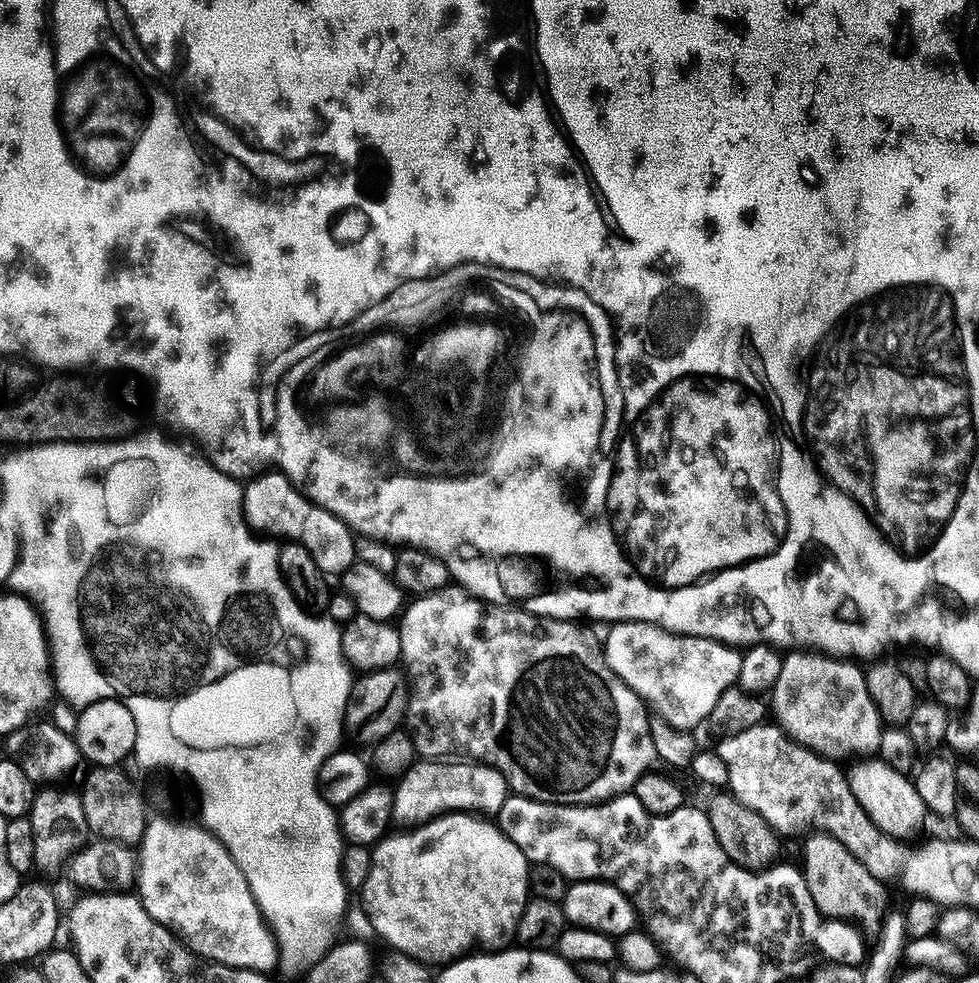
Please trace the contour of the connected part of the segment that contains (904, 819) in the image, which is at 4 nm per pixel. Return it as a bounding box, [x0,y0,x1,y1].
[846,758,926,838]

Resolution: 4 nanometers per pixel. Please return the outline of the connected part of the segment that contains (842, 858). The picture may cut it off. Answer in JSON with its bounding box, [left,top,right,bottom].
[802,834,886,934]

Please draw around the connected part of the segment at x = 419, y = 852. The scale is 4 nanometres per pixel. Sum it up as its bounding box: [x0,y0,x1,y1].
[362,812,530,966]

